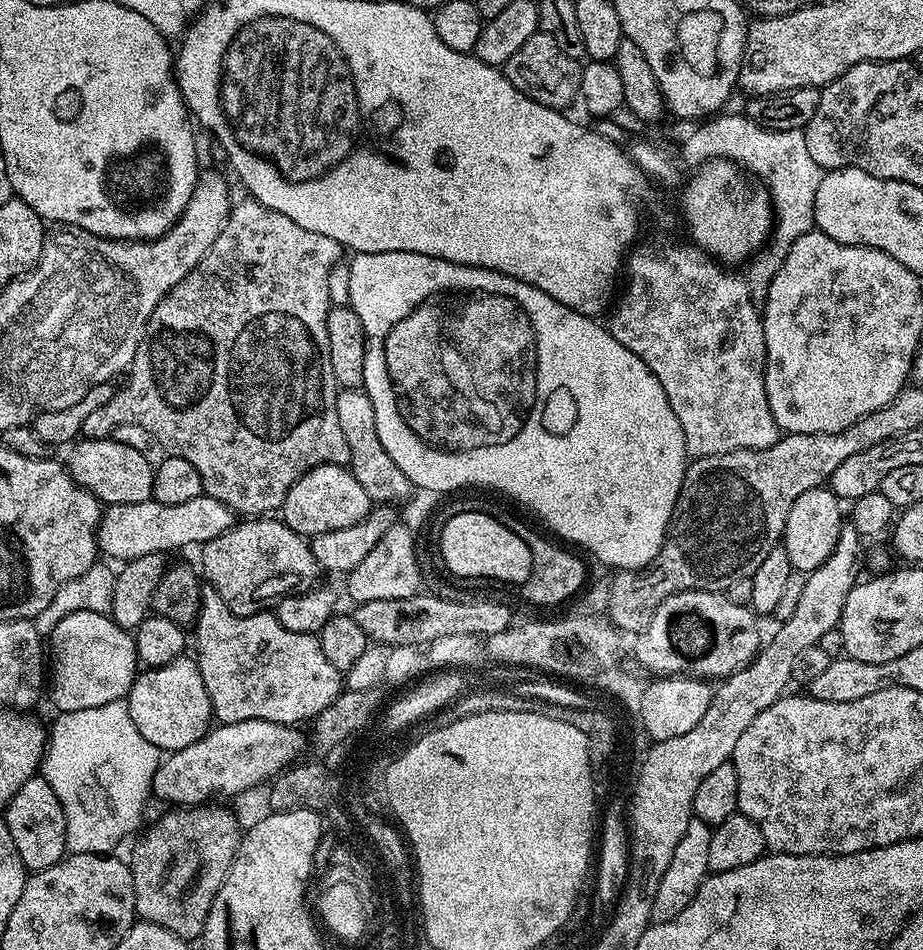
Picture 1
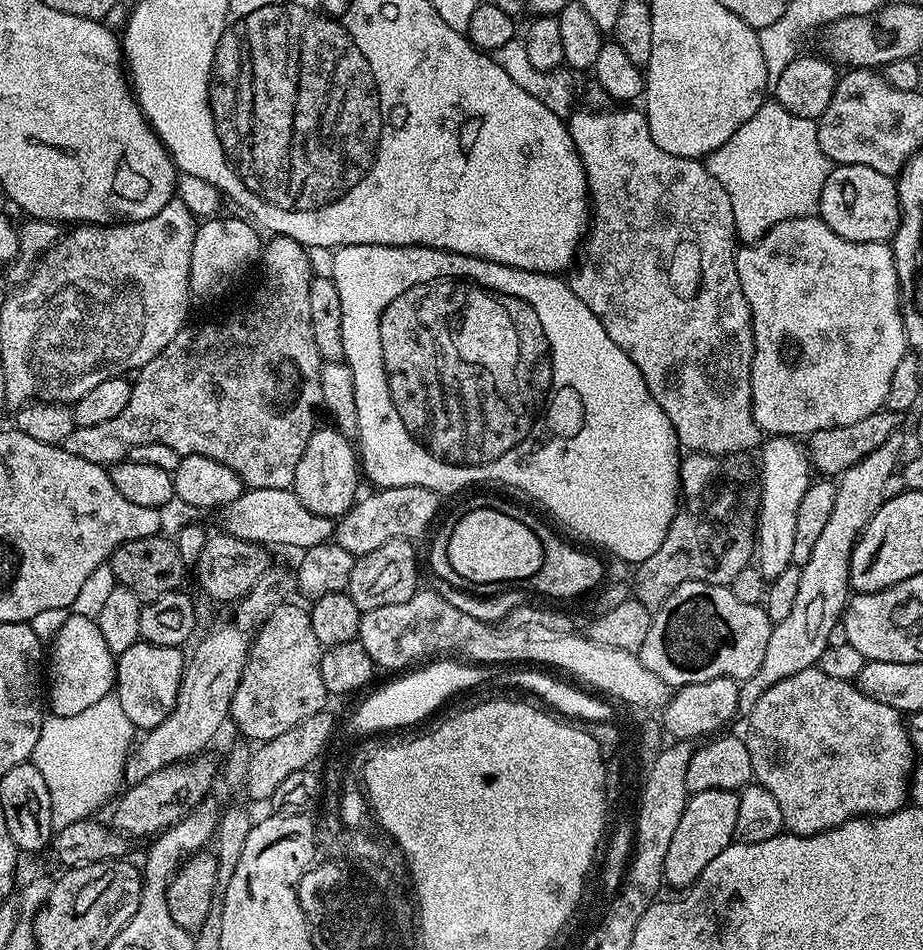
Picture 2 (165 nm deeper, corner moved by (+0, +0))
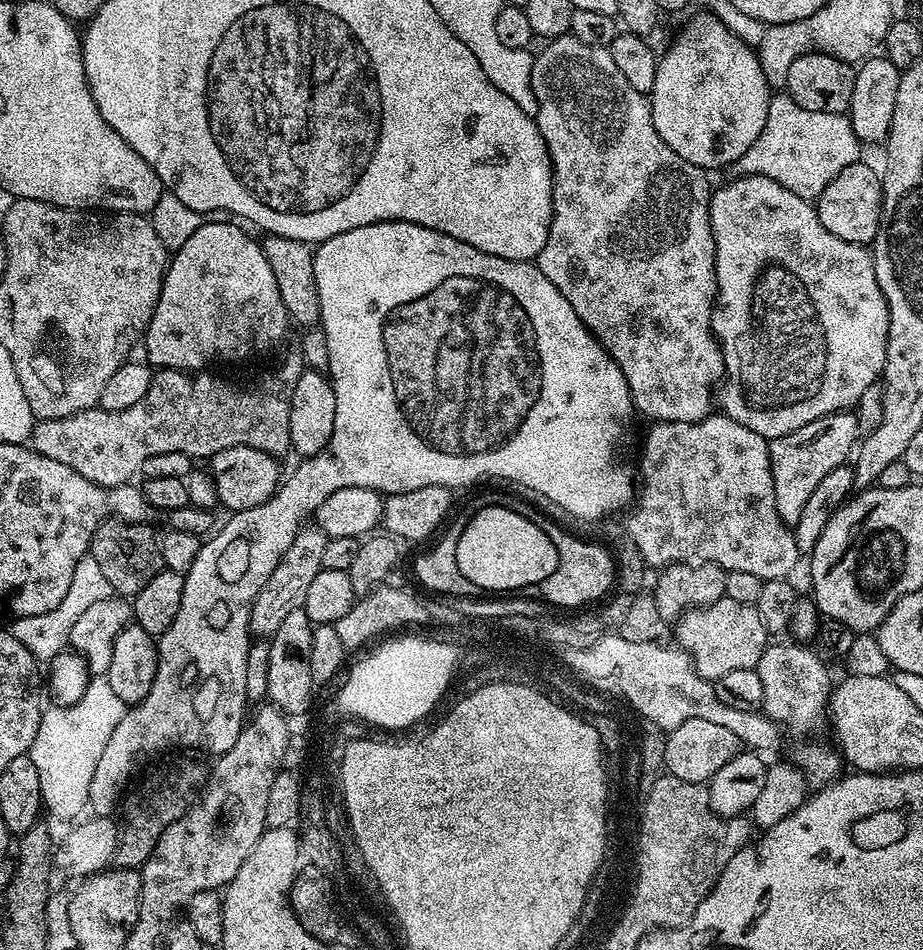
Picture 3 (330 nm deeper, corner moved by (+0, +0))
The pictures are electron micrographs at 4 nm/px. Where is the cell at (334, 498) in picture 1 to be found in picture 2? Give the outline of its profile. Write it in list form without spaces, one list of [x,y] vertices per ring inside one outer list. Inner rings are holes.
[[[335,426],[327,427],[317,427],[316,432],[310,438],[310,442],[306,442],[306,450],[298,462],[298,470],[294,470],[294,482],[291,489],[302,502],[302,506],[306,506],[306,510],[314,510],[314,514],[339,518],[350,511],[352,505],[358,499],[358,491],[356,492],[358,452],[354,447],[353,441],[341,434],[339,428]]]

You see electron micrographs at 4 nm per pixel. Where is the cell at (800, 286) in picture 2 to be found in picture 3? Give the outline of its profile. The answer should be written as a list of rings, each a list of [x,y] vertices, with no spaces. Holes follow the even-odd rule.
[[[741,176],[713,191],[710,198],[710,226],[714,234],[716,247],[716,303],[712,310],[712,333],[720,343],[724,355],[725,379],[718,385],[718,408],[723,415],[750,426],[754,434],[762,434],[768,441],[777,440],[810,422],[818,422],[826,414],[846,412],[855,409],[863,392],[877,383],[884,375],[886,362],[886,342],[888,341],[888,303],[878,286],[874,274],[874,262],[871,251],[865,245],[854,242],[842,242],[835,234],[830,234],[818,218],[815,207],[809,201],[790,194],[784,186],[778,186],[765,176]]]

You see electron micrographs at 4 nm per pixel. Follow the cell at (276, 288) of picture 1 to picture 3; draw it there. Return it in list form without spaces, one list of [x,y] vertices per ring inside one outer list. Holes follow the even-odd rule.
[[[296,350],[289,354],[288,364],[253,384],[235,384],[211,376],[208,370],[192,375],[166,368],[153,375],[150,390],[130,410],[105,412],[94,407],[66,418],[36,420],[30,447],[46,458],[54,458],[54,462],[62,462],[62,466],[70,466],[70,470],[78,470],[82,478],[103,488],[129,483],[132,475],[140,472],[142,462],[154,458],[154,454],[177,452],[210,458],[230,446],[254,446],[254,450],[280,458],[292,447],[290,402],[294,386],[305,370],[304,359]]]

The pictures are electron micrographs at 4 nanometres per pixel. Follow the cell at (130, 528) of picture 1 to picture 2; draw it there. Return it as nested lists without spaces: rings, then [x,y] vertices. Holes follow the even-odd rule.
[[[248,488],[232,504],[223,509],[224,528],[227,535],[242,538],[246,542],[276,548],[297,548],[327,544],[334,536],[334,520],[331,516],[314,514],[306,510],[291,488]]]

